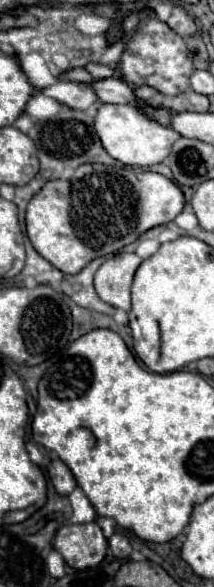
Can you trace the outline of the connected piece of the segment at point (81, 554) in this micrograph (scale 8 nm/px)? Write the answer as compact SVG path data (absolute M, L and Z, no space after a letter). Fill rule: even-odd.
M98 523L62 525L54 539L54 549L64 555L64 561L74 569L96 567L106 555L108 541Z

